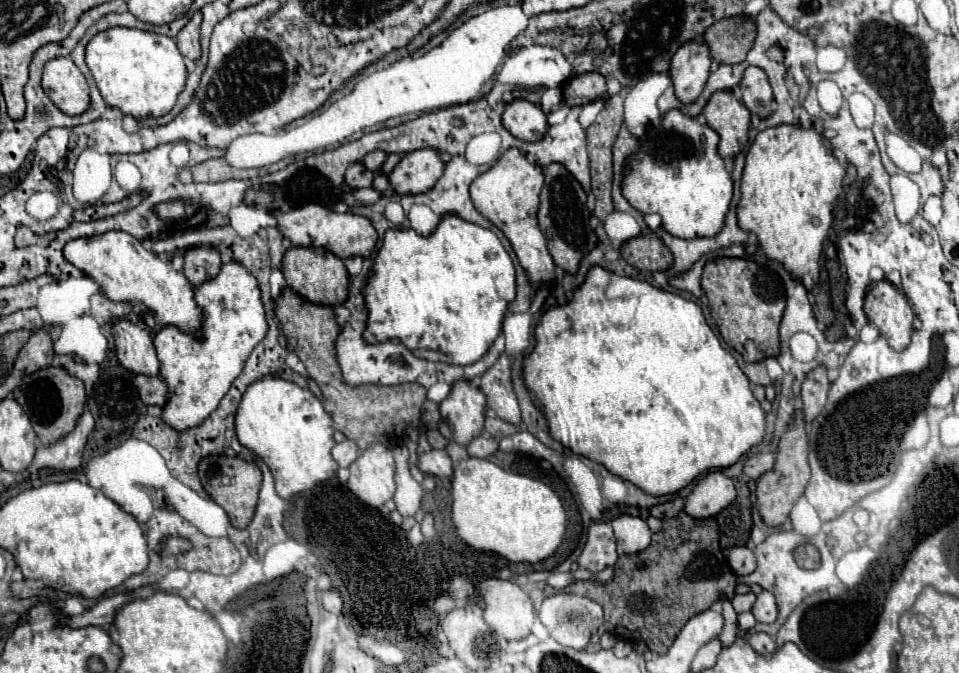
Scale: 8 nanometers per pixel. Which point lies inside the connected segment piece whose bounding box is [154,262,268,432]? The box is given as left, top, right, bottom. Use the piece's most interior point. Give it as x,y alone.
198,371

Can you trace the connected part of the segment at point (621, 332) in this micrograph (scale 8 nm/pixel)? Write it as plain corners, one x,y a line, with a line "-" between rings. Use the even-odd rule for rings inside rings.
596,266
588,272
586,282
574,292
574,298
566,306
550,308
542,316
542,322
536,328
534,352
524,360
524,380
526,380
526,386
530,388
530,392
534,392
542,400
544,416
548,420
550,434
554,440
562,442
562,446
570,448
574,454
586,456
586,458
606,466
608,472
612,472
614,476
620,476
622,480
632,482
634,486
638,486
640,490
644,490
646,494
652,494
652,496
676,494
678,490
688,486
700,474
736,464
740,460
740,456
744,456
752,446
760,444
766,434
764,410
760,408
760,402
754,398
754,394
750,390
750,380
740,370
740,366
732,358
732,354
722,348
720,340
710,330
710,326
704,320
702,308
696,302
680,298
678,294
654,288
642,280
618,276
600,266

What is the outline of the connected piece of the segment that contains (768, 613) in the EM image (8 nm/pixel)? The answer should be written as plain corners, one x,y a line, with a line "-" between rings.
762,590
758,594
758,598
756,598
756,604
752,608
752,614
756,616
758,622
766,622
766,624
774,622
776,616
778,616
778,606
776,606
774,594
768,592
768,590

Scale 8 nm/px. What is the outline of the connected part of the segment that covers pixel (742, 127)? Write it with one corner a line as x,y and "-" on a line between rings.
714,92
704,108
704,118
712,130
718,132
718,154
722,158
734,158
748,144
750,112
732,92

